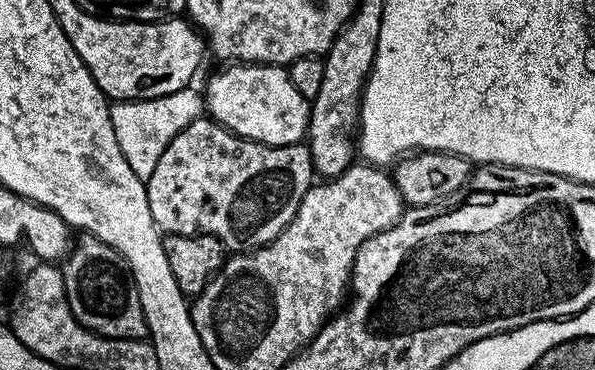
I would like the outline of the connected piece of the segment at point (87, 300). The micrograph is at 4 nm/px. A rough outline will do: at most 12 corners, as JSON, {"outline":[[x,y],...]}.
{"outline":[[84,234],[62,260],[73,317],[106,339],[147,339],[127,262]]}

